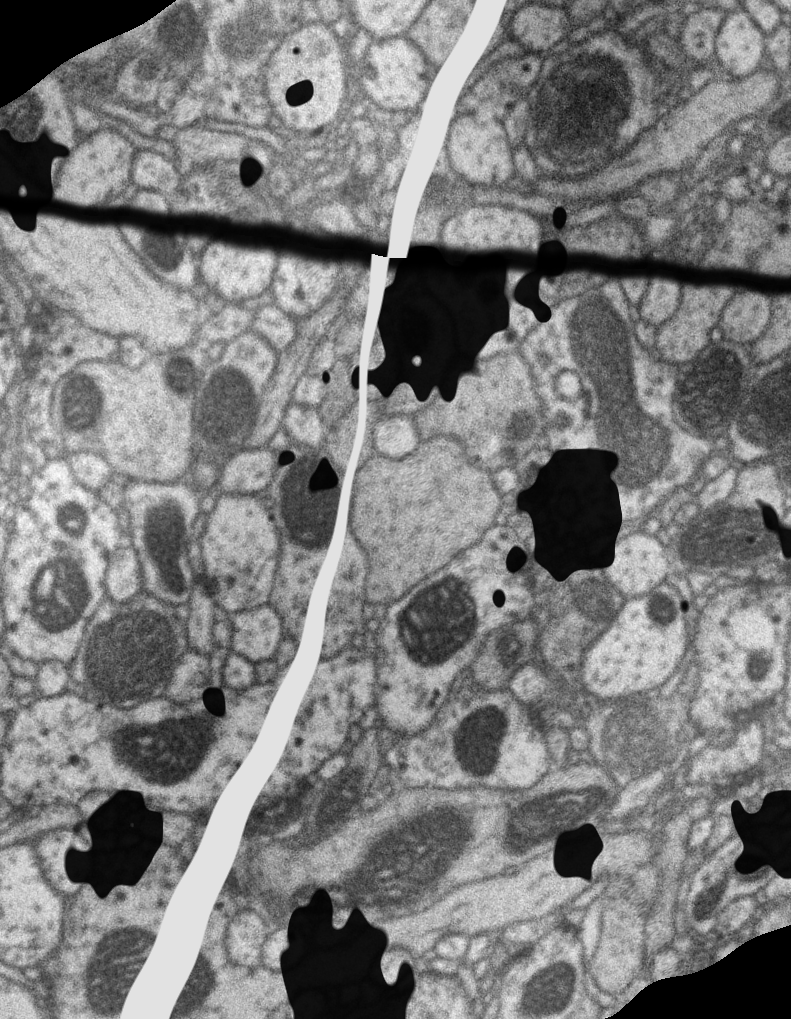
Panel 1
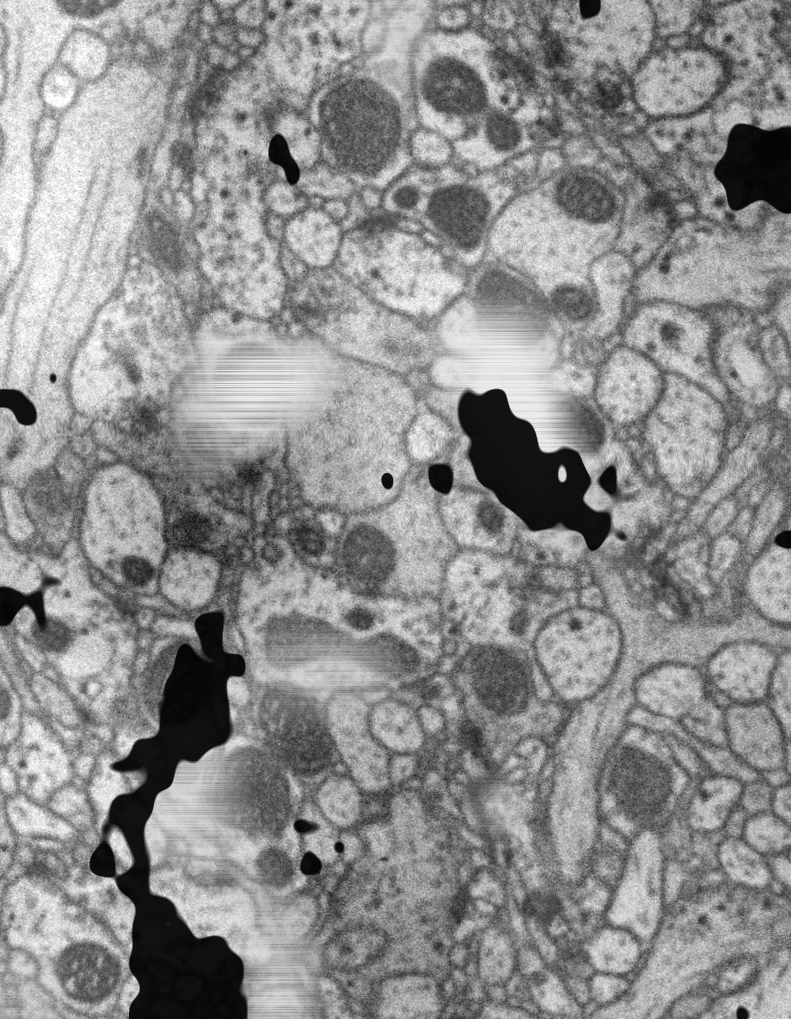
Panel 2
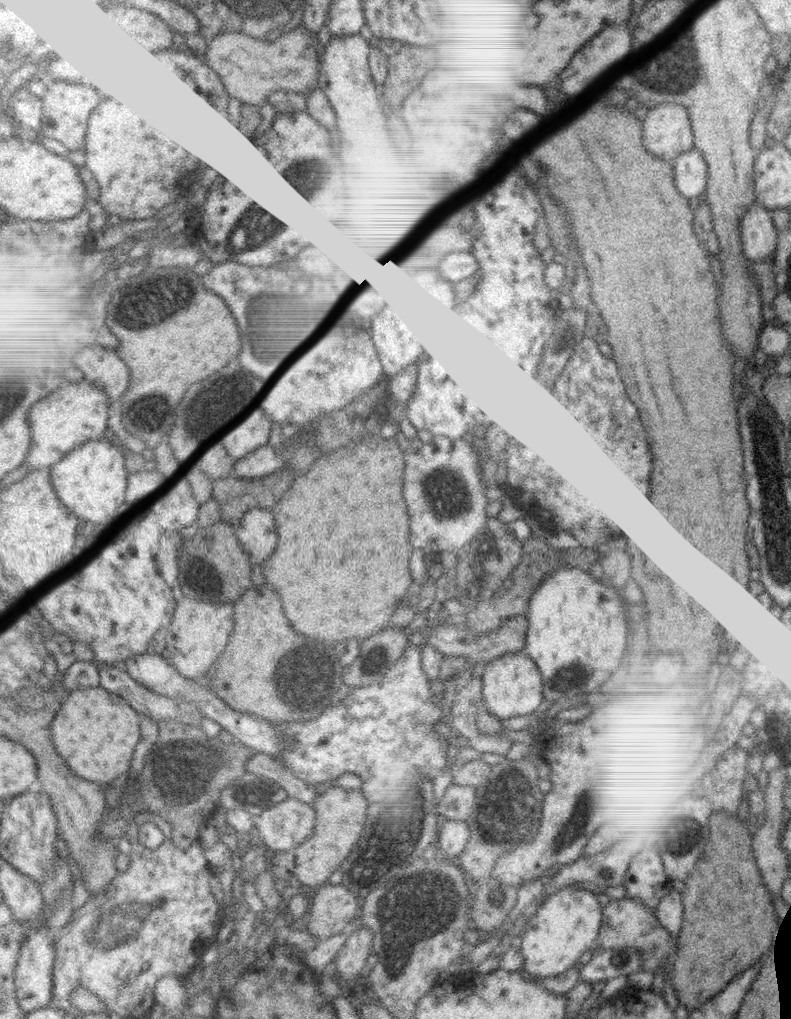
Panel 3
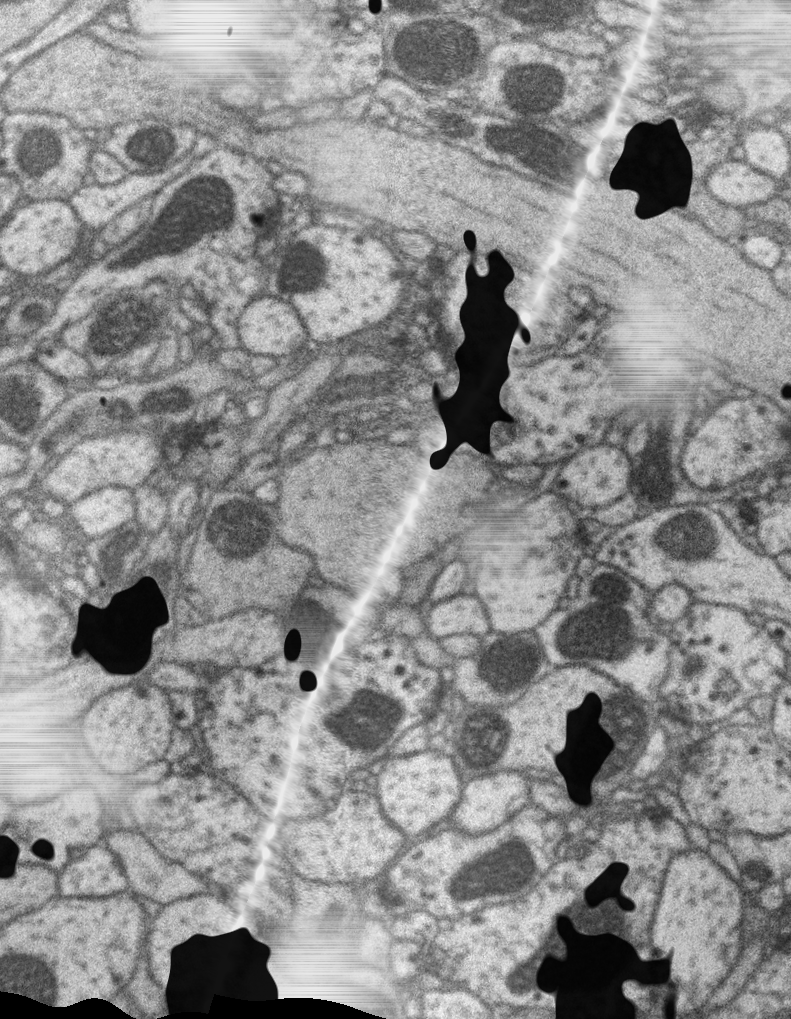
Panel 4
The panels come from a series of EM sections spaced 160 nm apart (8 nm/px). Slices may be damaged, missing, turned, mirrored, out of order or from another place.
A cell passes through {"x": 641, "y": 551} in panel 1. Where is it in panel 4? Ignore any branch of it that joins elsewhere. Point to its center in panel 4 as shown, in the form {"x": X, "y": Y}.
{"x": 269, "y": 327}

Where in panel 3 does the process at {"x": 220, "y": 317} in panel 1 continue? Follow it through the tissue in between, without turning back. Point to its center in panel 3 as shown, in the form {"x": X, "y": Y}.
{"x": 100, "y": 366}

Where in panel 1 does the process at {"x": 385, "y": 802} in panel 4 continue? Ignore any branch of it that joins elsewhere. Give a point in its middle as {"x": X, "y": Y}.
{"x": 237, "y": 264}

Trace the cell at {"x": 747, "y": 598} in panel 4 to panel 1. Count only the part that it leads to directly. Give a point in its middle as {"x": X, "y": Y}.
{"x": 133, "y": 644}

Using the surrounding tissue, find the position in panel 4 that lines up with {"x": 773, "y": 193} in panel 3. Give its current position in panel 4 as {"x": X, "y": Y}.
{"x": 760, "y": 164}

